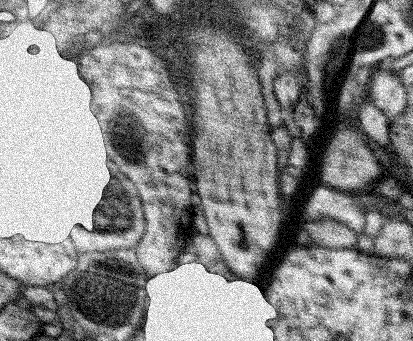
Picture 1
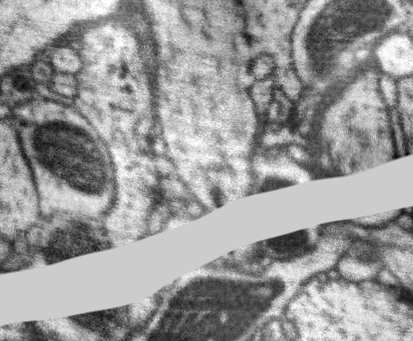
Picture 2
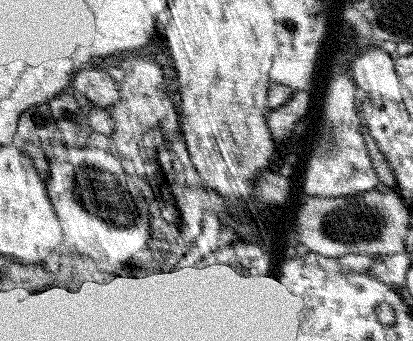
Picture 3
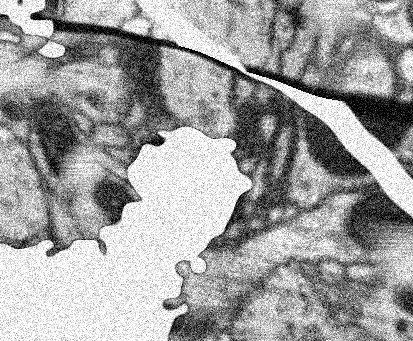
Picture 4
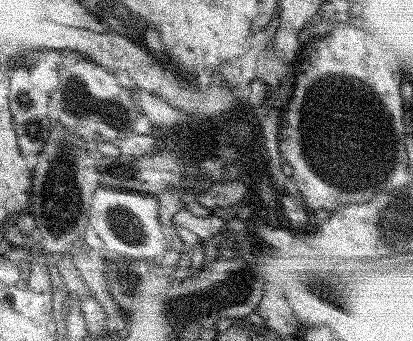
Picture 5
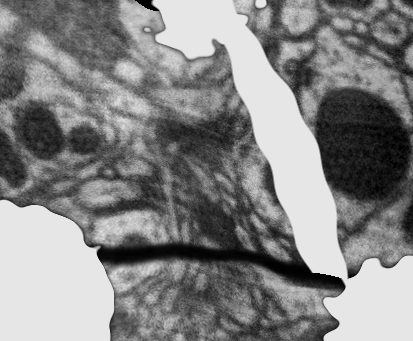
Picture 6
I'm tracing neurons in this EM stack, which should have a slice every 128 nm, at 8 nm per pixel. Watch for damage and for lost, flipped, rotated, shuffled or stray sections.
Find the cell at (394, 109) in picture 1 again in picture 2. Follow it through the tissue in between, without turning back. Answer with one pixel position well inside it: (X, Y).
(396, 56)

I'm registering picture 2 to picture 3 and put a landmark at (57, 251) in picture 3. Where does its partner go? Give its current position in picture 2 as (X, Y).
(31, 212)

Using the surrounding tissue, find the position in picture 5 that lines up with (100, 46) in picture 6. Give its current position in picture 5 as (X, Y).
(130, 17)

